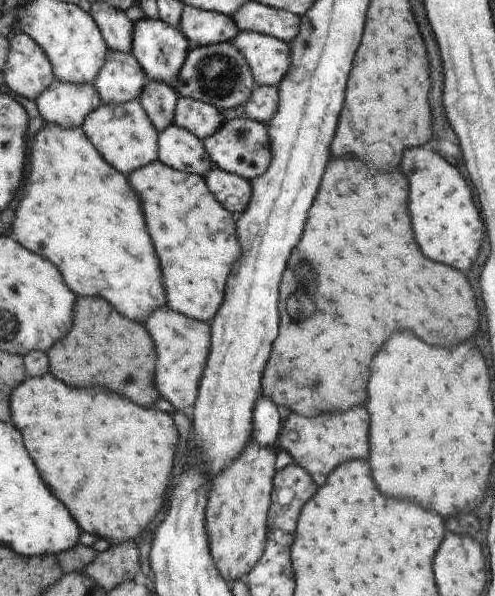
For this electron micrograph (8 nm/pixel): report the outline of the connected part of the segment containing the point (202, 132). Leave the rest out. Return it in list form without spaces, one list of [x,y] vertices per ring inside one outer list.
[[[181,97],[176,105],[173,124],[191,131],[197,138],[204,140],[220,129],[223,116],[209,103]]]

